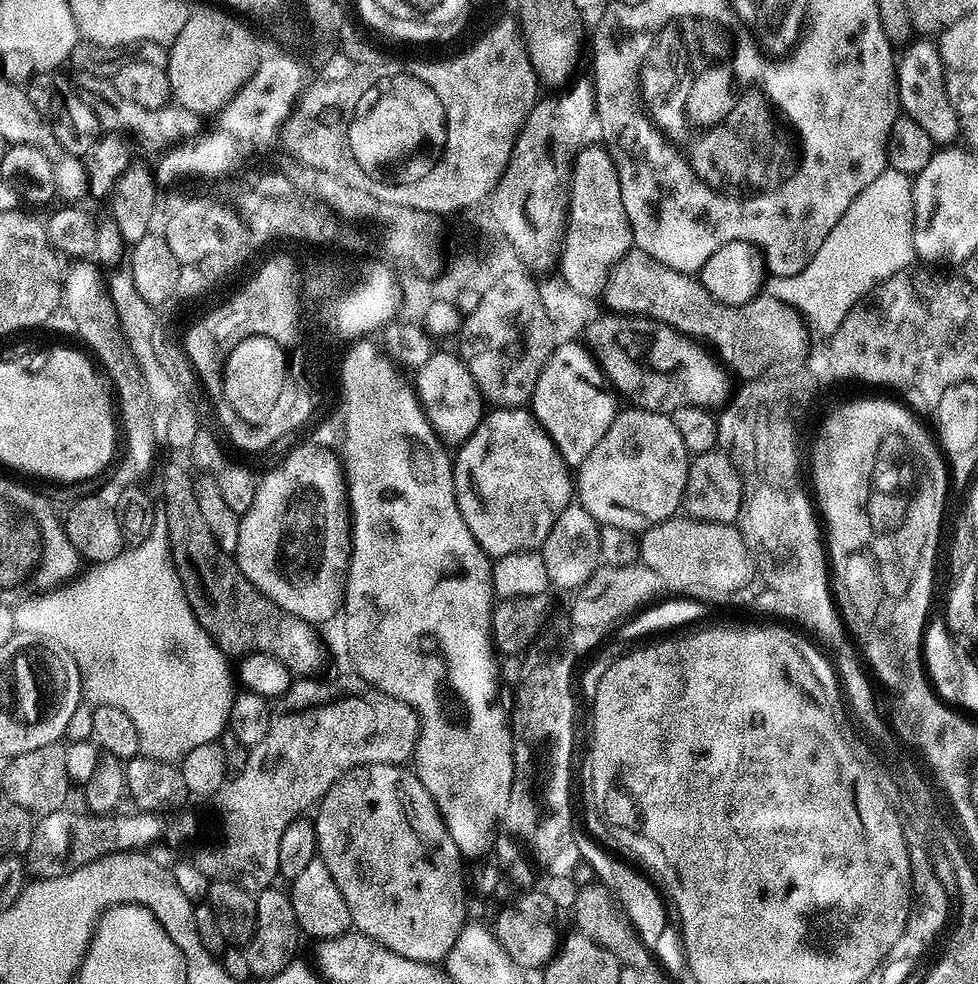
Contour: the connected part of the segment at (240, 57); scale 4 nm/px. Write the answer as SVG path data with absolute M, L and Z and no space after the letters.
M200 8L191 13L189 21L177 40L170 46L168 54L168 77L172 87L172 100L186 110L194 110L201 118L211 117L226 107L230 98L244 83L251 78L254 70L258 70L257 56L261 54L262 46L256 41L256 36L244 24L239 24L232 16L219 12L216 8Z

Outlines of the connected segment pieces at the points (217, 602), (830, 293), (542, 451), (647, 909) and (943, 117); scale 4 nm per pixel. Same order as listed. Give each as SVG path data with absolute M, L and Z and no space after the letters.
M183 462L168 463L162 474L162 514L167 518L168 545L186 602L225 657L265 652L278 658L296 678L312 678L324 664L324 646L308 621L282 610L242 574L235 559L218 546L199 509L195 477Z
M887 167L854 202L850 202L850 210L842 214L838 226L826 234L826 242L818 246L818 254L810 258L810 262L802 271L793 276L769 275L766 280L767 295L773 296L788 305L804 321L809 333L817 332L821 338L833 336L847 318L848 311L863 300L877 284L890 278L895 272L901 272L913 263L916 256L912 241L912 185L913 177L902 174L898 170Z
M524 406L493 407L457 452L452 477L458 510L478 546L490 558L539 549L558 514L573 503L574 480L531 411Z
M575 831L572 846L590 864L593 872L596 874L595 879L614 893L616 900L619 902L624 913L626 913L628 920L631 922L643 944L649 950L656 949L655 947L661 940L666 928L665 901L661 893L658 890L657 893L655 888L630 865L606 853L609 851L600 847L585 831Z
M913 39L904 53L899 53L896 66L896 89L900 95L900 107L903 115L914 118L926 134L940 146L949 145L955 136L961 135L958 114L954 106L950 106L950 98L946 90L944 77L946 69L940 57L939 47L928 40Z

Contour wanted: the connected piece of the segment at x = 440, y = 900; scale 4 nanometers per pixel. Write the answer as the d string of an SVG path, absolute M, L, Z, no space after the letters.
M367 764L361 768L350 770L329 792L325 793L320 799L318 807L314 812L314 823L316 826L316 851L319 859L326 862L326 870L338 882L338 890L342 890L342 898L346 898L346 906L350 906L350 918L352 919L352 928L364 936L369 936L374 942L386 946L394 954L402 958L411 960L421 960L427 964L440 962L447 957L448 952L454 946L458 934L465 926L466 917L464 917L464 868L460 865L462 853L450 838L448 827L444 825L444 820L436 808L435 802L430 798L426 786L416 777L415 771L399 764Z

